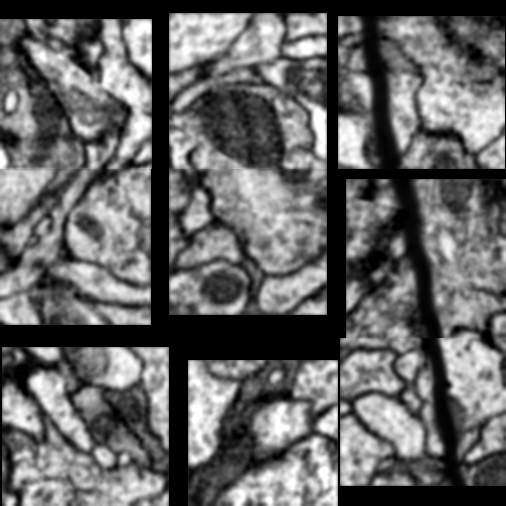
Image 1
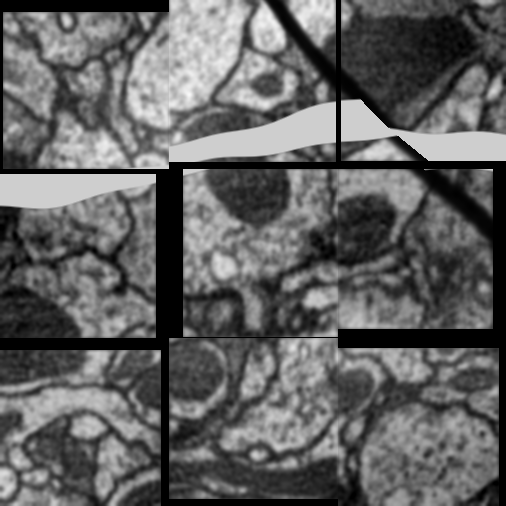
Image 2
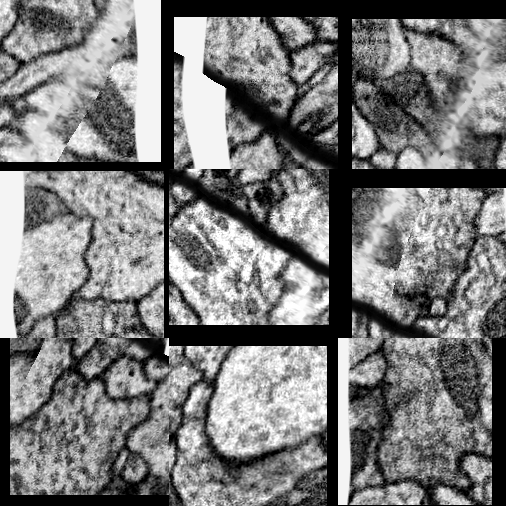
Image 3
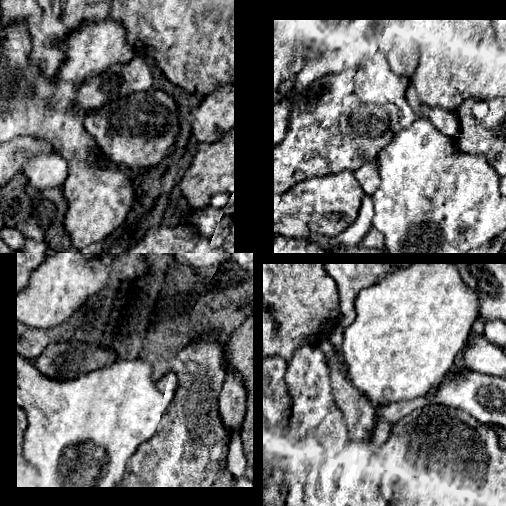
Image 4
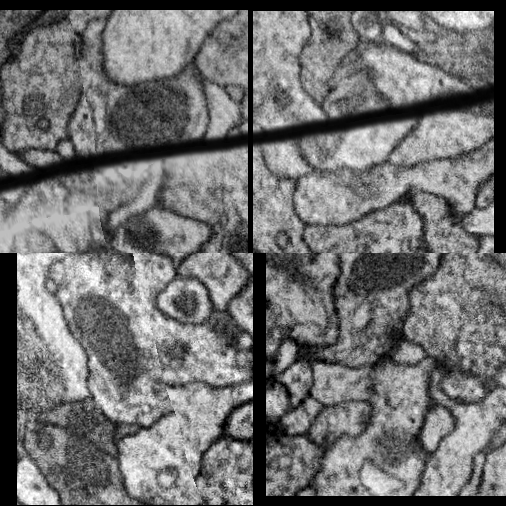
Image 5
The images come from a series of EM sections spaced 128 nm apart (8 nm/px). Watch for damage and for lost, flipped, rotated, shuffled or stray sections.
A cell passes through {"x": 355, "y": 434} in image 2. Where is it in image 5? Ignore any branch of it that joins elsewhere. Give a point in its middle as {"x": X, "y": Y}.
{"x": 350, "y": 419}

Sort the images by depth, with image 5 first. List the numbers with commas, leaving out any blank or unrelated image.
5, 3, 1, 4, 2

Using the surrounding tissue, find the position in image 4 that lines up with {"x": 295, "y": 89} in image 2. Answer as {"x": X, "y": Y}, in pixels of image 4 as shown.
{"x": 505, "y": 401}

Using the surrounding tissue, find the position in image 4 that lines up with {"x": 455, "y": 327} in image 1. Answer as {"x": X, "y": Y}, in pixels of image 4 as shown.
{"x": 441, "y": 112}

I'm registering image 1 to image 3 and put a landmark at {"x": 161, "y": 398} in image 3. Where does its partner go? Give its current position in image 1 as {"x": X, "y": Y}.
{"x": 406, "y": 425}

